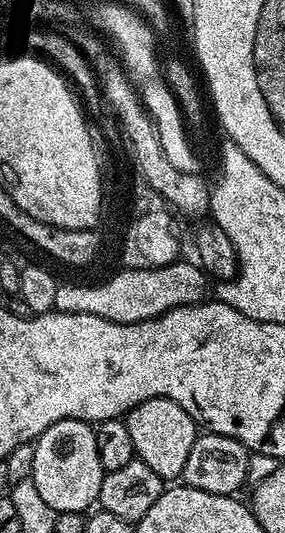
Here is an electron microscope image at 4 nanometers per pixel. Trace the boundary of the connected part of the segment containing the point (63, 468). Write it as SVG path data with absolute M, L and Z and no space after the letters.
M83 419L58 421L35 440L34 469L30 484L32 483L33 489L36 490L37 497L52 513L87 512L100 498L105 474L102 461L98 461L98 441L93 424L85 423Z

